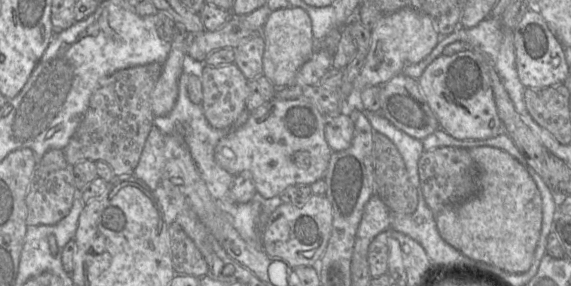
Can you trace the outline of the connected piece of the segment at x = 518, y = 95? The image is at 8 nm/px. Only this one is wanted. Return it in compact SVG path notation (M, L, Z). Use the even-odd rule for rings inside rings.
M487 17L485 20L481 21L477 26L472 28L458 27L452 33L441 36L437 45L433 50L420 62L416 64L409 65L402 70L402 73L413 79L418 79L425 68L440 54L442 54L443 49L450 43L455 41L465 42L473 50L481 51L485 56L487 56L490 61L495 66L496 71L500 77L500 80L506 89L510 99L512 100L515 110L520 115L522 121L525 124L532 123L532 117L527 111L524 102L524 91L525 87L519 80L516 62L515 62L515 48L514 48L514 30L507 29L503 26L500 17Z

